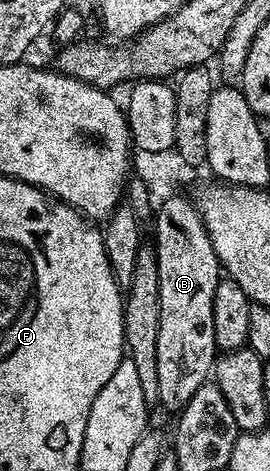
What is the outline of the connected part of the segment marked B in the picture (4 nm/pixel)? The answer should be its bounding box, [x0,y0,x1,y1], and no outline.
[154,195,222,411]

